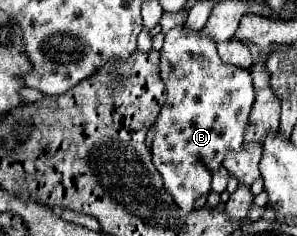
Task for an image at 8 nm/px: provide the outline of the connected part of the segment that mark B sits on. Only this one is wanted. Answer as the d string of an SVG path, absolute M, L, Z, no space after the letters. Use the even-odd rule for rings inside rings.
M176 26L164 34L164 46L160 50L160 78L166 86L168 98L154 122L154 140L150 148L152 160L174 202L184 212L192 212L196 198L210 192L210 171L220 168L226 150L238 150L242 146L244 126L248 124L248 114L254 102L252 78L248 70L228 66L216 52L216 42L212 42L210 36L204 36L200 30L186 30L184 26Z

